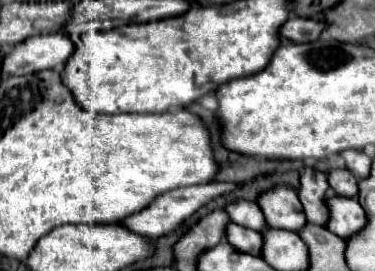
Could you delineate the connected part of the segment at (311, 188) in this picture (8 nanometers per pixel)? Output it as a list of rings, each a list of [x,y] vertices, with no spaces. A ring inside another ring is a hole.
[[[304,167],[300,175],[298,197],[304,205],[306,219],[316,225],[326,225],[328,221],[328,207],[326,207],[326,193],[328,193],[328,179],[326,173],[314,167]]]

